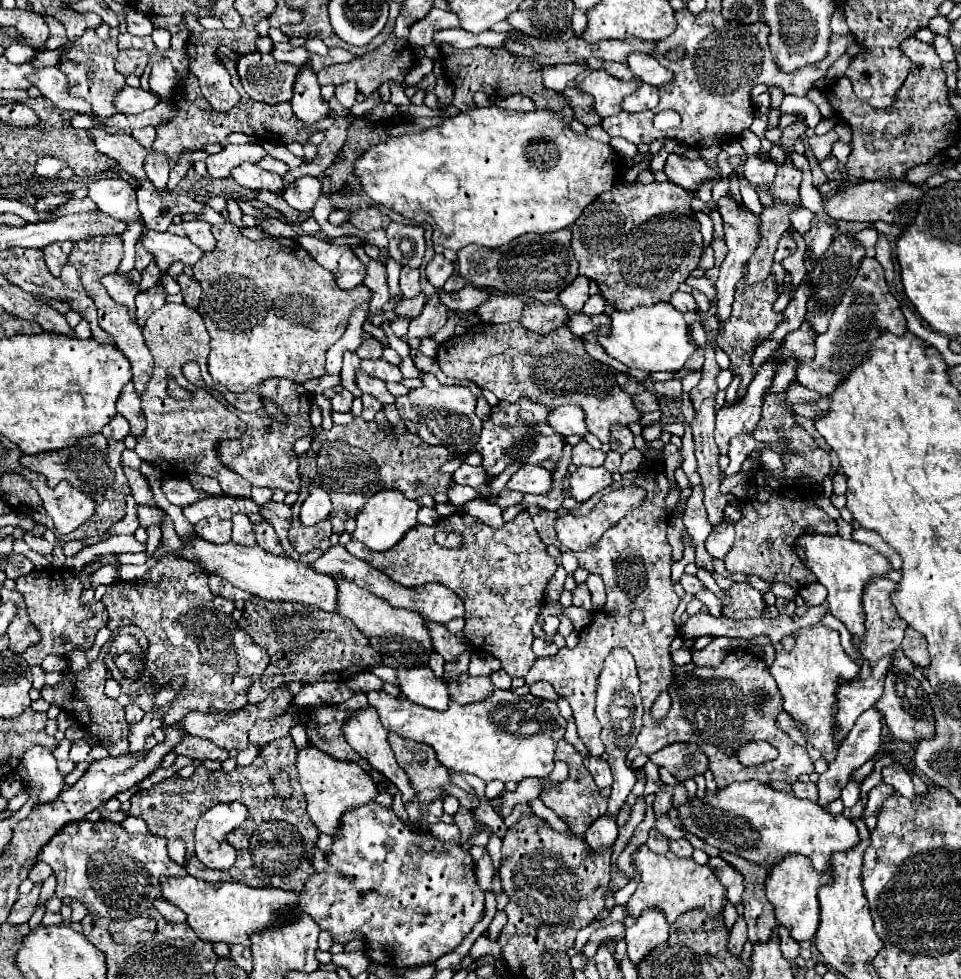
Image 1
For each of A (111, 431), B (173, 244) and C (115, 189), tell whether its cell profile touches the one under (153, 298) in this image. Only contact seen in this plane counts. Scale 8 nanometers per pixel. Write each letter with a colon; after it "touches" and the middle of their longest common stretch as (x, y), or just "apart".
A: apart
B: apart
C: apart

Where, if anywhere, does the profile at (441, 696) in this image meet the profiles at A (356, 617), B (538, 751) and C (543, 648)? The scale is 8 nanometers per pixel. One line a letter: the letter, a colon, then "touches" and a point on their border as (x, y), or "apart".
A: touches (411, 667)
B: touches (428, 706)
C: apart

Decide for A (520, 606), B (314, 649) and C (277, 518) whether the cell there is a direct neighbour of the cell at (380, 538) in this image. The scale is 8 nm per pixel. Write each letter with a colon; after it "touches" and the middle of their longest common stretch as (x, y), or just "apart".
A: touches (388, 548)
B: apart
C: apart

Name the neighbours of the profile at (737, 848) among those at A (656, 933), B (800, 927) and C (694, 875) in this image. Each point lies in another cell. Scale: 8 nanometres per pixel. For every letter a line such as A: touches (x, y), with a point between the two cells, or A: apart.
A: apart
B: touches (801, 855)
C: apart

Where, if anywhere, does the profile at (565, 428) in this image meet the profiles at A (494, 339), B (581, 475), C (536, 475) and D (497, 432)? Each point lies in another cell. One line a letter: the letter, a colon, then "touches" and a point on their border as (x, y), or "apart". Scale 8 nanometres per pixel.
A: touches (577, 406)
B: apart
C: apart
D: touches (557, 433)

